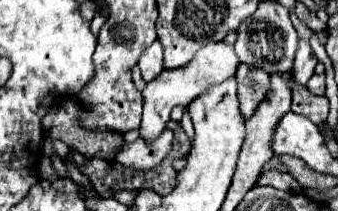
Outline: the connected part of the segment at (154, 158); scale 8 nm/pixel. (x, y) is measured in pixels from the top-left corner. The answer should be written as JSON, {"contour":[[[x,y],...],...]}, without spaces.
{"contour":[[[165,130],[153,144],[137,138],[133,144],[123,144],[121,152],[117,154],[117,162],[123,166],[131,166],[135,170],[151,170],[163,162],[163,158],[171,152],[173,132]]]}

